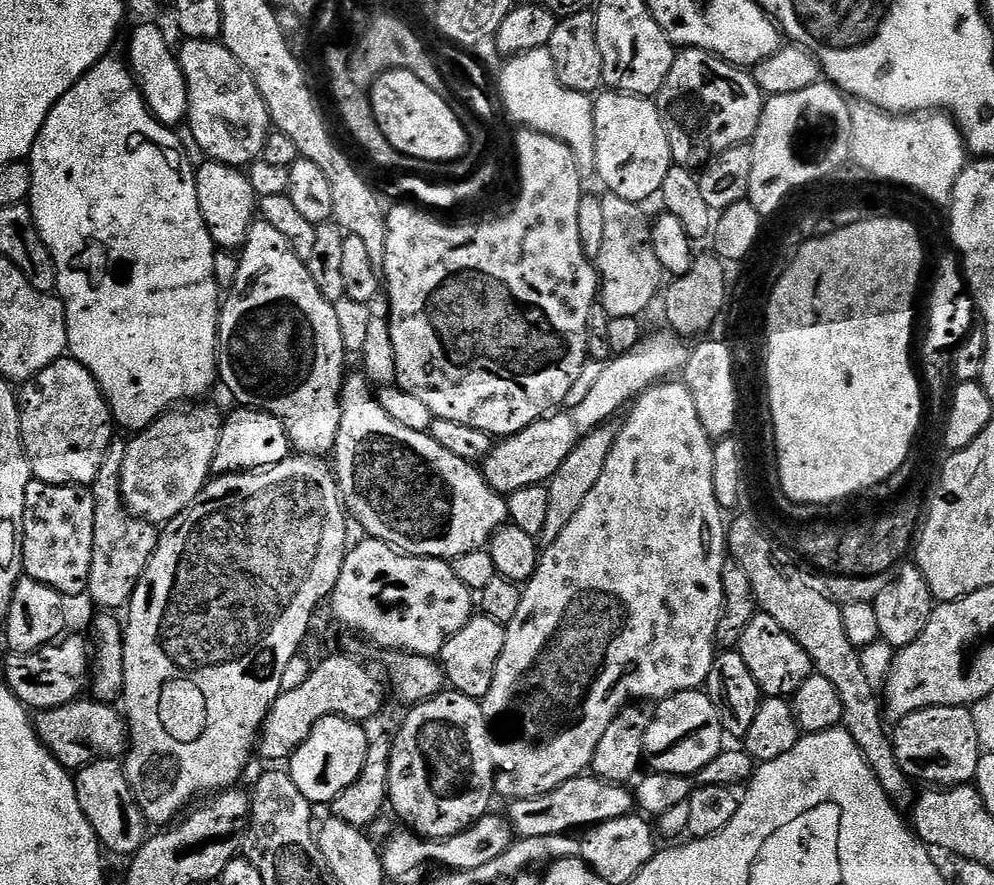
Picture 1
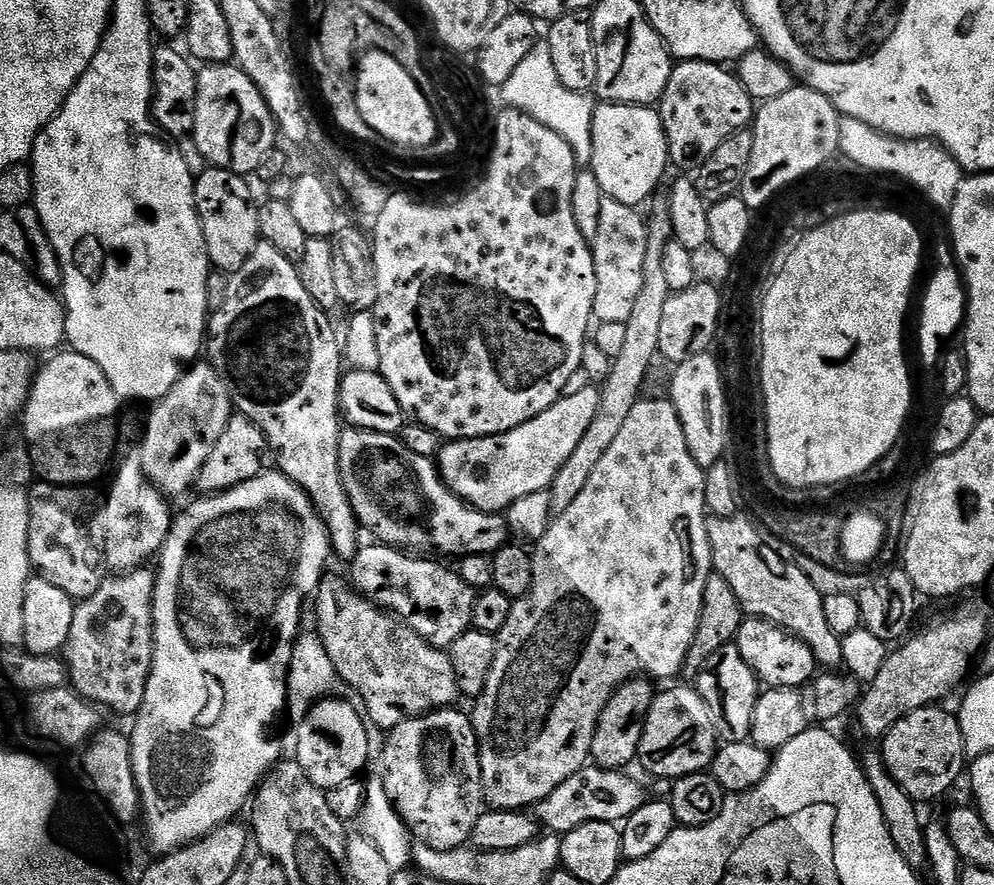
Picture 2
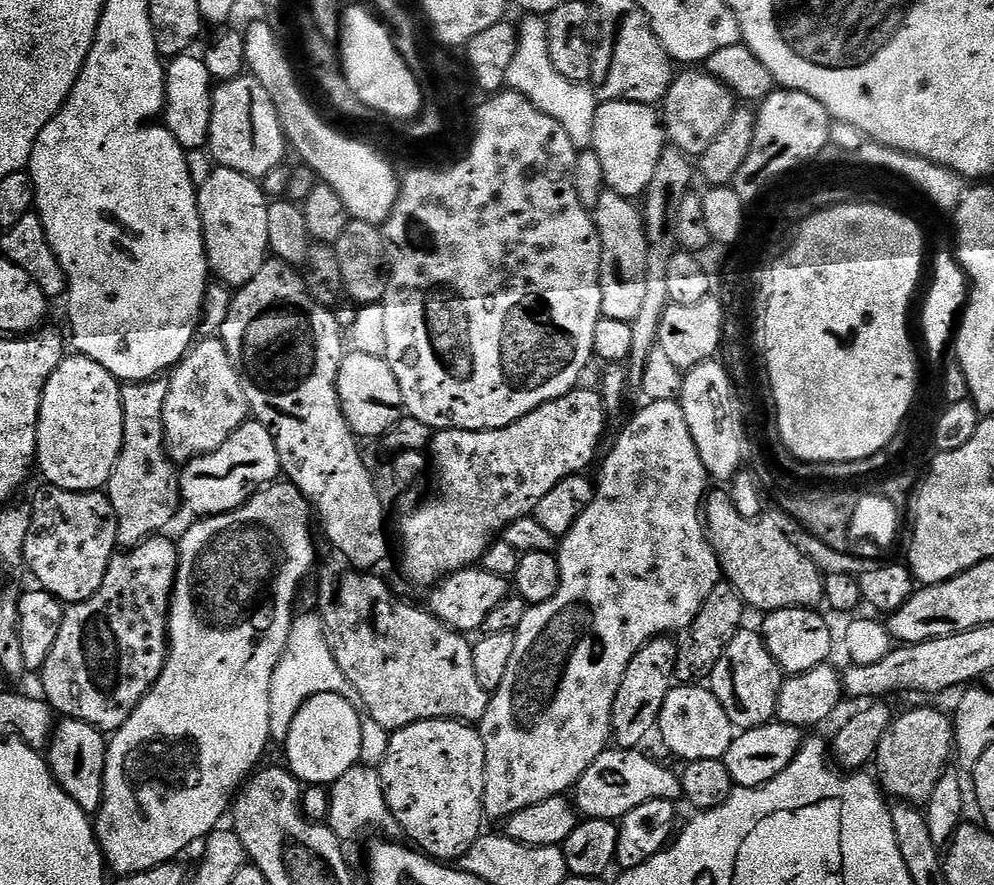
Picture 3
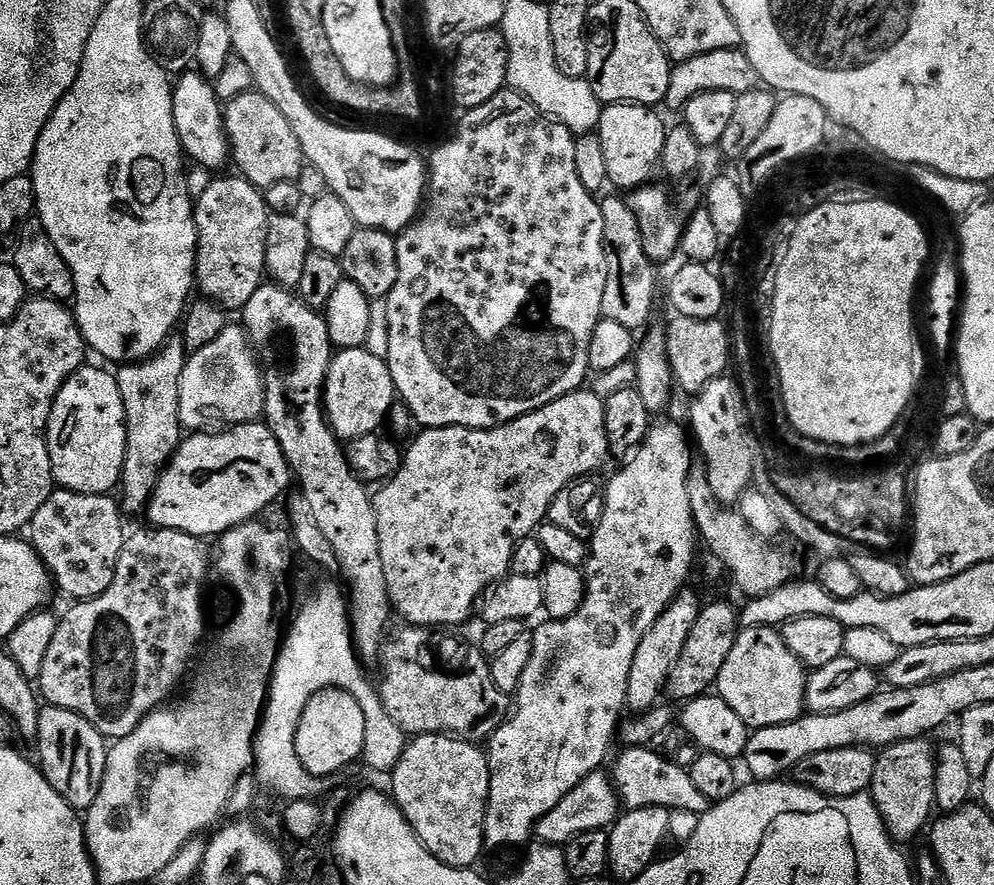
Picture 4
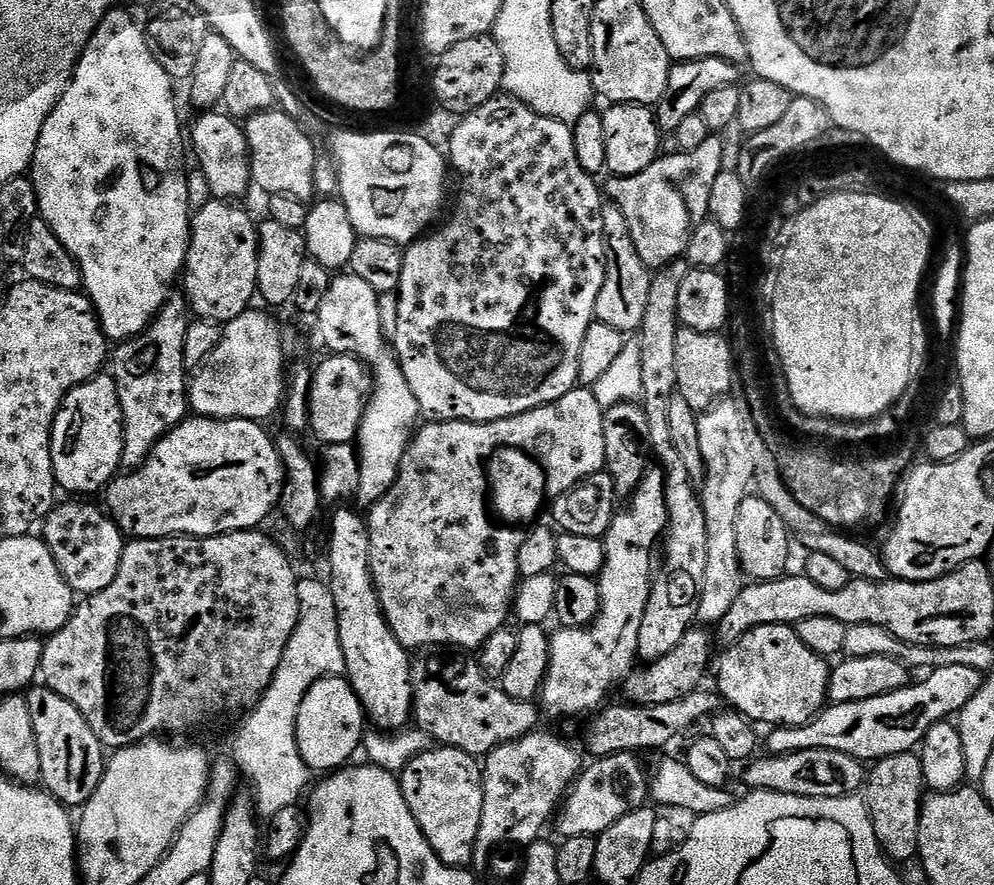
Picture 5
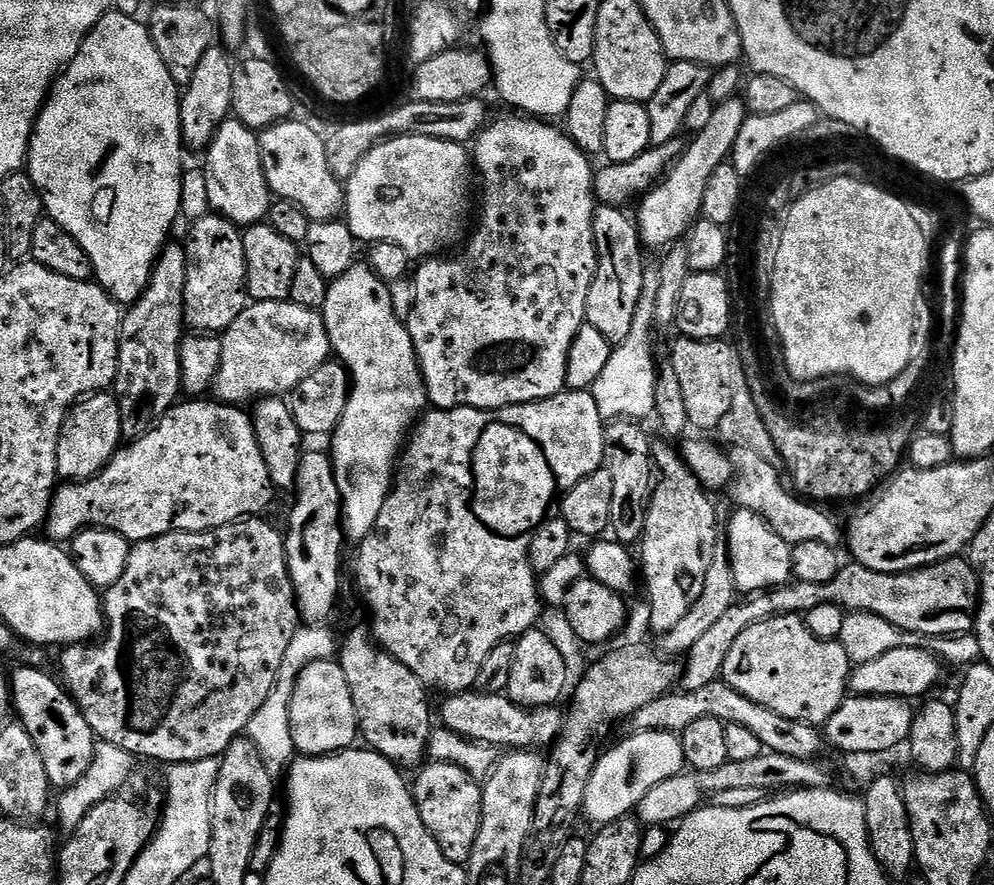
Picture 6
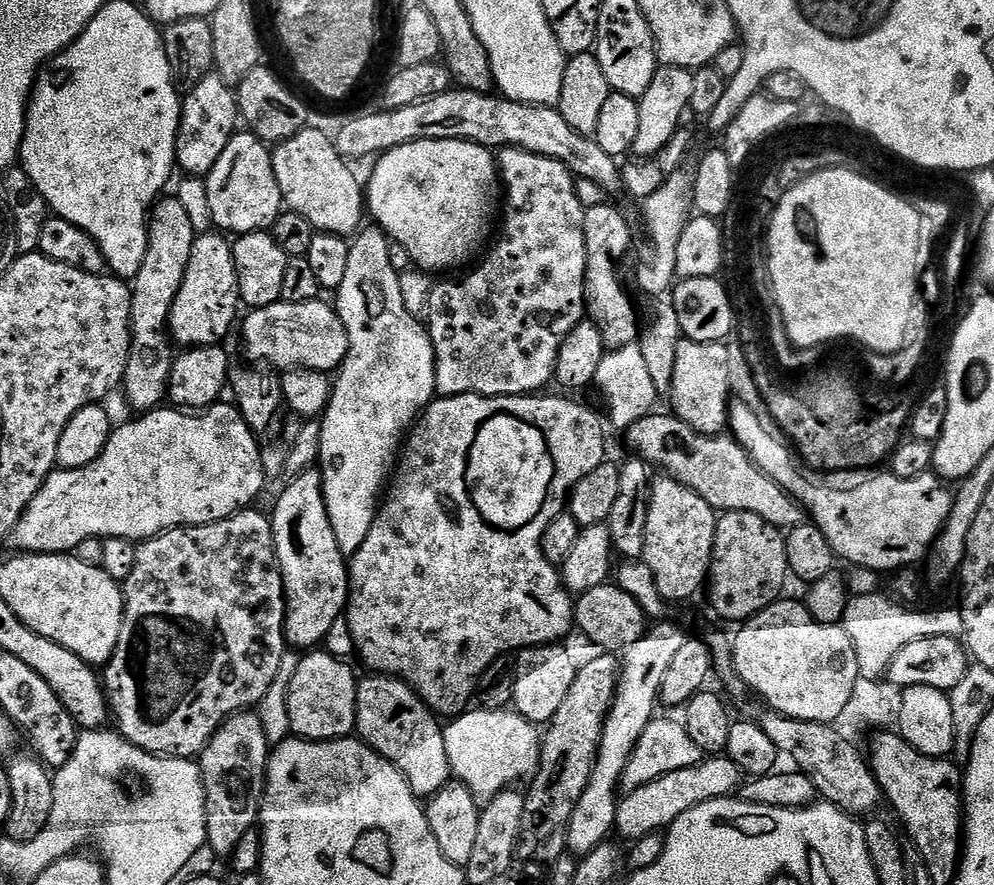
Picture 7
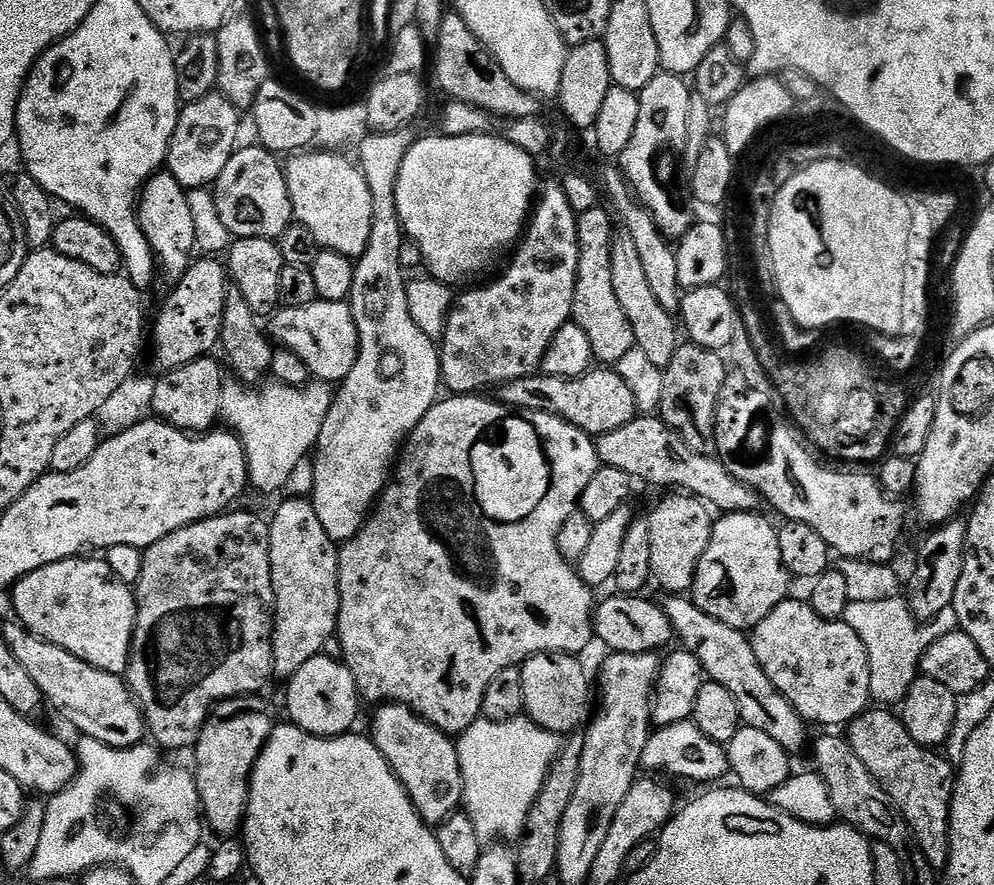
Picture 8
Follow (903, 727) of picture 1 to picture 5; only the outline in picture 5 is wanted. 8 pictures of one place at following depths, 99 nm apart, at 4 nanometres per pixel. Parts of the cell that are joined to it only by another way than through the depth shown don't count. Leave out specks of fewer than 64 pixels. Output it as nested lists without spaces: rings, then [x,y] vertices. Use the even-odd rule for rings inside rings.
[[[915,751],[890,754],[875,761],[867,769],[862,796],[867,803],[870,822],[874,826],[880,849],[889,860],[899,862],[917,859],[920,807],[924,805],[925,795],[922,762]]]

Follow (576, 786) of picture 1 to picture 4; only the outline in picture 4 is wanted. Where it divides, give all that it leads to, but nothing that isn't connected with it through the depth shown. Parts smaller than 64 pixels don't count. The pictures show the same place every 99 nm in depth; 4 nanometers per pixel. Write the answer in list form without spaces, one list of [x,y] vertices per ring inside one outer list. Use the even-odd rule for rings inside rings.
[[[628,746],[625,752],[616,760],[616,765],[610,768],[612,785],[616,788],[616,794],[620,798],[621,805],[625,809],[640,807],[664,807],[677,812],[696,812],[703,814],[708,811],[710,801],[706,794],[698,791],[694,786],[694,778],[687,767],[675,764],[664,756],[659,756],[648,746]]]

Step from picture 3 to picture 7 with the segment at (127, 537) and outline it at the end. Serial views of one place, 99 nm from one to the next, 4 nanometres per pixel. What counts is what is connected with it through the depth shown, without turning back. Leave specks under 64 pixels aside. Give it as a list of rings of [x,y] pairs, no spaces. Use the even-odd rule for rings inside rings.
[[[176,198],[161,199],[153,207],[148,222],[148,249],[142,262],[142,270],[131,277],[132,290],[132,345],[126,366],[122,393],[133,408],[133,413],[151,412],[165,403],[168,383],[174,359],[174,341],[168,330],[170,310],[182,282],[186,278],[186,266],[190,266],[190,254],[198,233],[186,214],[185,207]]]

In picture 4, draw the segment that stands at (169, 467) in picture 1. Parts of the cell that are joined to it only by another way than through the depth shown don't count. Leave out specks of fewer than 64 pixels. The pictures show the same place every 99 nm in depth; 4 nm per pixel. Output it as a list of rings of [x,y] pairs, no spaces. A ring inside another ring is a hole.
[[[229,326],[202,350],[191,353],[184,361],[182,378],[178,382],[178,414],[180,423],[189,433],[216,430],[221,426],[251,424],[264,414],[264,377],[258,357],[248,342],[248,333],[240,326]]]

